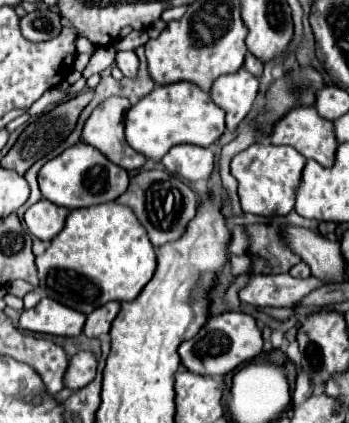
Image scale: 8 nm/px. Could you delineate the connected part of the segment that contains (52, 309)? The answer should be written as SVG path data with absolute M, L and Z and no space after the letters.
M41 299L33 309L23 309L17 327L25 331L45 333L45 335L61 335L61 337L77 337L83 331L85 315L79 311L71 311L53 299Z

